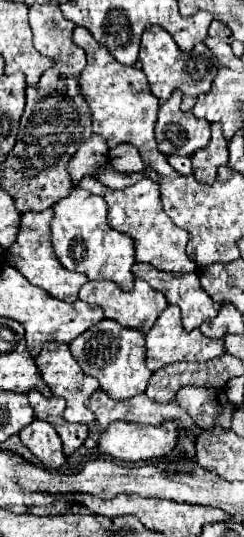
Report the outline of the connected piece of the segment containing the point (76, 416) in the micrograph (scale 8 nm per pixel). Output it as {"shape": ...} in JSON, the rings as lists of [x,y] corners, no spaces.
{"shape":[[[47,342],[43,344],[39,356],[35,358],[37,368],[43,376],[43,380],[47,382],[47,386],[51,388],[51,392],[55,396],[63,396],[67,402],[65,408],[65,420],[67,422],[81,422],[81,424],[89,424],[95,420],[95,414],[85,406],[85,400],[99,388],[99,382],[95,382],[95,378],[83,374],[83,370],[77,366],[75,358],[69,352],[69,346],[63,342]]]}

